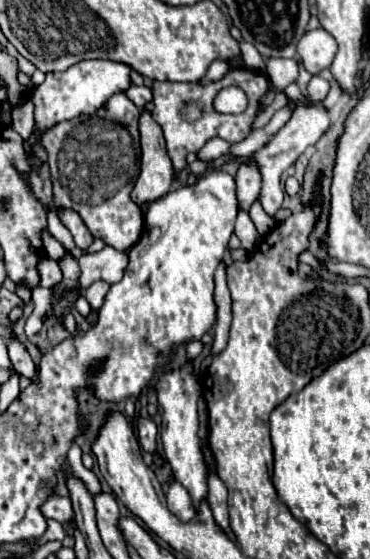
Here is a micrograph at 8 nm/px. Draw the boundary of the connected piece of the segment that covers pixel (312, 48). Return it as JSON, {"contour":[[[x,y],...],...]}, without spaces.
{"contour":[[[321,27],[307,31],[297,43],[297,55],[303,63],[303,67],[313,75],[327,69],[331,65],[335,53],[337,53],[335,39]]]}

